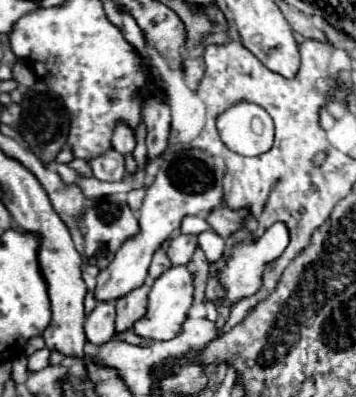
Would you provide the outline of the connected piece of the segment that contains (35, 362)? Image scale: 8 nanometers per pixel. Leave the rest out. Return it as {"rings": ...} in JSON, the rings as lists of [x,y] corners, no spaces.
{"rings":[[[41,349],[41,351],[35,351],[31,357],[29,357],[29,371],[41,371],[49,365],[49,349]]]}

